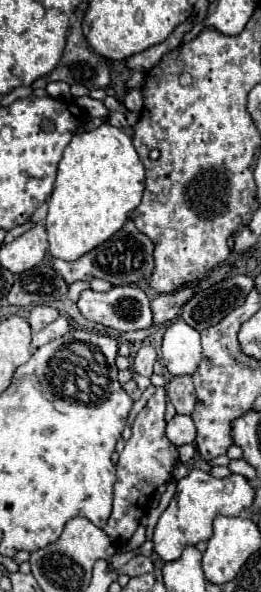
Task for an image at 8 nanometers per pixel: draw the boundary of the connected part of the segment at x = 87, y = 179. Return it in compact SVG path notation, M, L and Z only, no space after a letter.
M103 123L93 131L77 133L63 153L63 159L57 169L55 189L49 199L49 215L45 219L45 229L49 235L49 253L55 259L77 261L79 257L83 257L85 253L107 241L113 233L117 233L125 225L131 211L141 203L143 191L145 191L145 167L139 161L129 135L125 135L121 129L109 123Z

